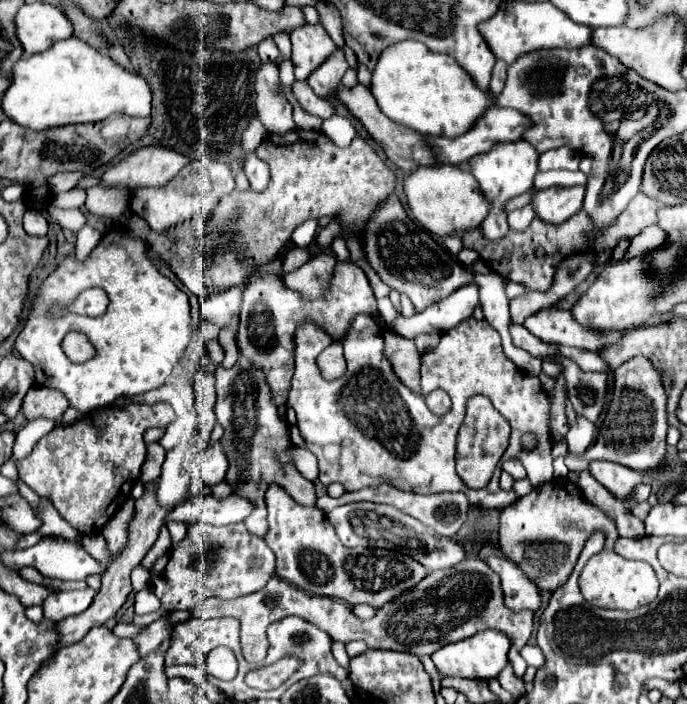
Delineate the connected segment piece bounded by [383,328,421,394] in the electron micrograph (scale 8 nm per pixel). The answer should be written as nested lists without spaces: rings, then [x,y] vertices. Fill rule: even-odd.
[[[391,328],[383,330],[385,338],[385,356],[393,364],[395,374],[399,380],[411,388],[415,394],[419,394],[419,368],[421,368],[421,354],[415,348],[415,342],[409,338],[403,338]]]

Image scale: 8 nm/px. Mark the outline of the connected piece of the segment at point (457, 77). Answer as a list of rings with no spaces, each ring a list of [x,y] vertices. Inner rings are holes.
[[[401,40],[381,52],[371,74],[371,94],[391,120],[421,134],[447,138],[467,132],[491,104],[489,92],[481,92],[451,56],[431,52],[417,40]]]

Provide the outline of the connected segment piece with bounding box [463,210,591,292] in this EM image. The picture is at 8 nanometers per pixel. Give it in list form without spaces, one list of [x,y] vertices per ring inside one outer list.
[[[581,210],[579,214],[575,214],[573,218],[565,220],[563,224],[549,224],[545,220],[535,218],[529,224],[527,230],[520,232],[510,228],[505,240],[501,238],[501,240],[495,240],[495,242],[491,242],[489,238],[485,240],[485,236],[481,236],[481,226],[479,228],[471,228],[471,230],[463,232],[463,246],[479,252],[479,256],[489,266],[493,266],[493,272],[497,272],[505,280],[517,282],[517,284],[525,286],[527,290],[545,292],[551,286],[551,282],[553,282],[555,268],[561,262],[561,258],[565,258],[571,252],[585,250],[591,244],[587,234],[589,234],[589,218]]]

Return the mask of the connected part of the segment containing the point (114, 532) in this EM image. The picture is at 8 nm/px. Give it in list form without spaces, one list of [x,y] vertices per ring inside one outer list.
[[[131,498],[125,500],[125,504],[115,512],[115,516],[101,528],[101,534],[105,536],[109,550],[113,552],[113,558],[117,556],[117,552],[121,550],[121,544],[125,542],[125,532],[131,522],[133,508],[135,508],[135,500],[131,500]]]

